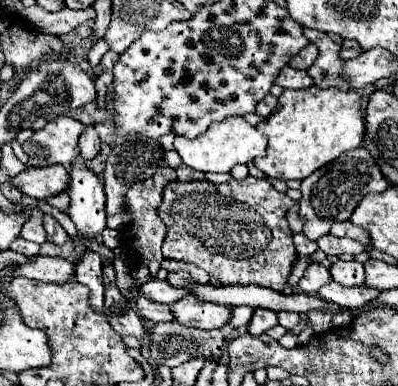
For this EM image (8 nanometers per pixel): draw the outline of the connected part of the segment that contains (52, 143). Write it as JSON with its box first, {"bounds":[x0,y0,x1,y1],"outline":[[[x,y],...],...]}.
{"bounds":[22,115,84,167],"outline":[[[60,115],[54,121],[48,121],[42,129],[22,145],[24,153],[30,157],[30,167],[44,167],[60,163],[70,167],[78,157],[78,139],[84,133],[84,125],[72,117]]]}

